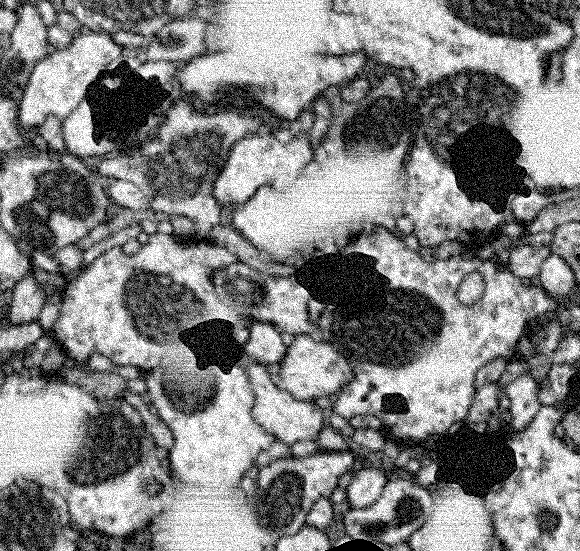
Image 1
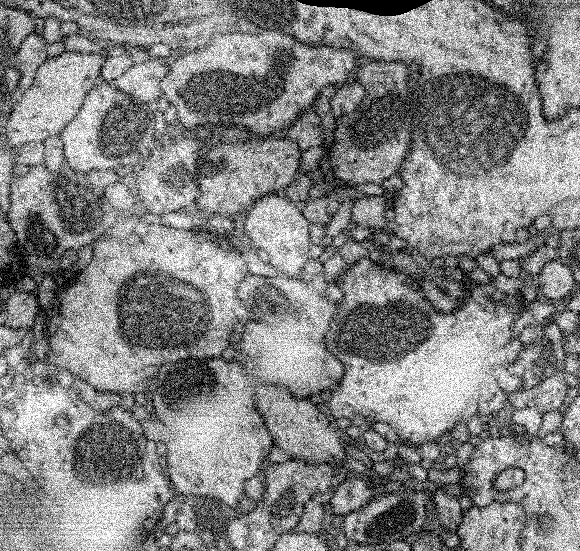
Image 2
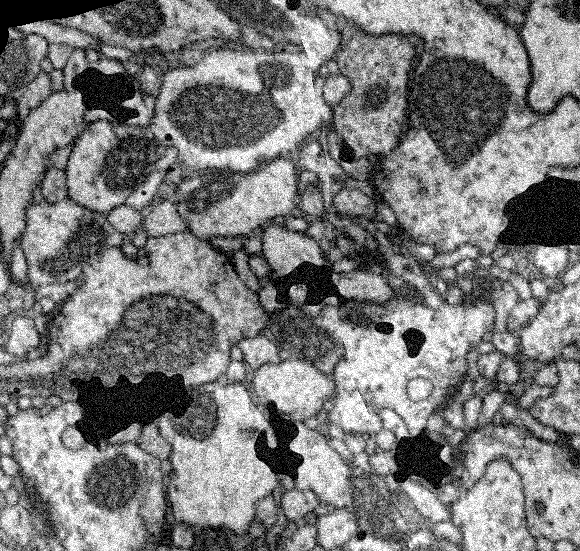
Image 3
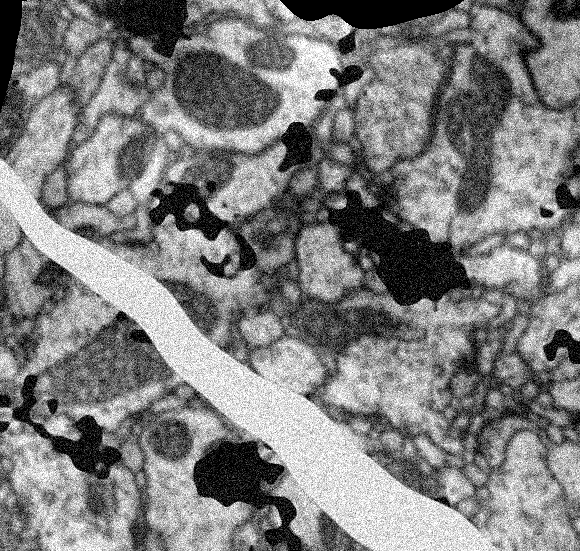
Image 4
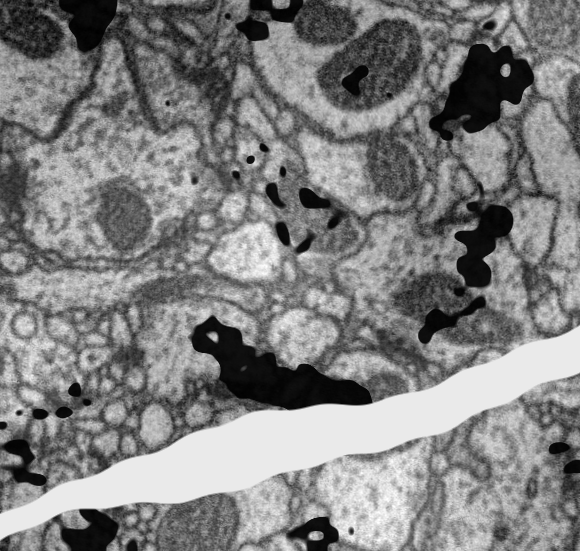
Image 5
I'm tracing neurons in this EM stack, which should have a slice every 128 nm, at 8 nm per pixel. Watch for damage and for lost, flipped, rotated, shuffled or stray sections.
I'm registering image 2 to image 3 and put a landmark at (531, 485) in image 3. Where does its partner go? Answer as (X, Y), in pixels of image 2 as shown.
(536, 506)

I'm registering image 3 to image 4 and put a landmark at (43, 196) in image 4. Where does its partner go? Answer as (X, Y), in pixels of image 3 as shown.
(41, 208)

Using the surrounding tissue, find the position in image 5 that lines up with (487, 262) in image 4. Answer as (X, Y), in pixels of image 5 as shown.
(100, 274)

